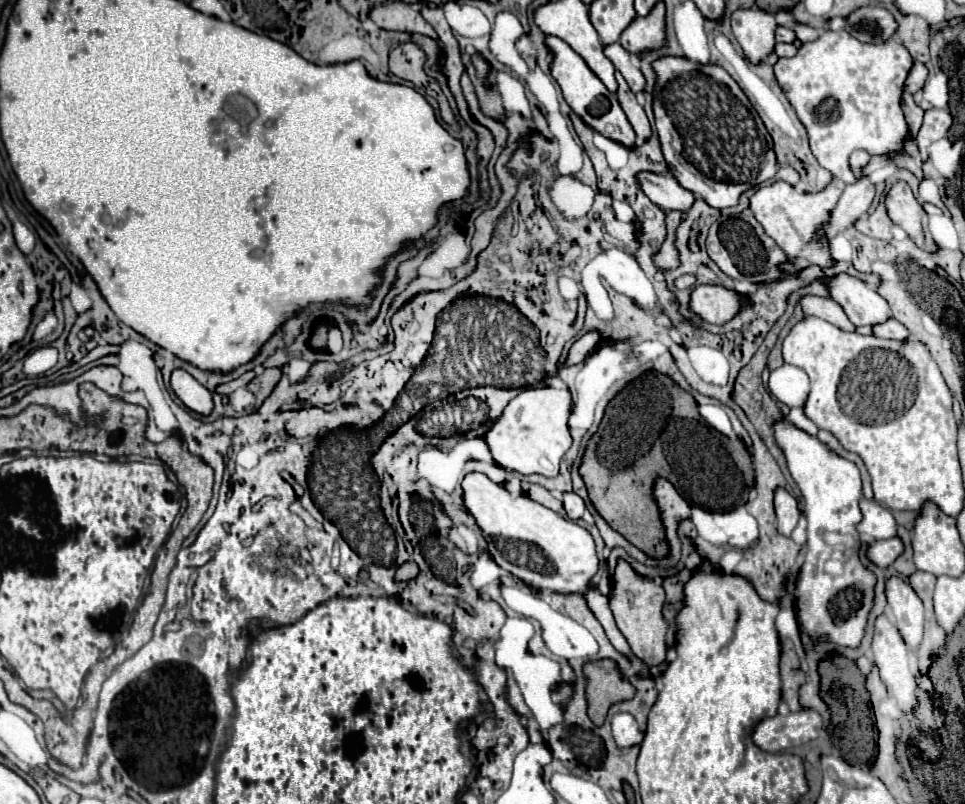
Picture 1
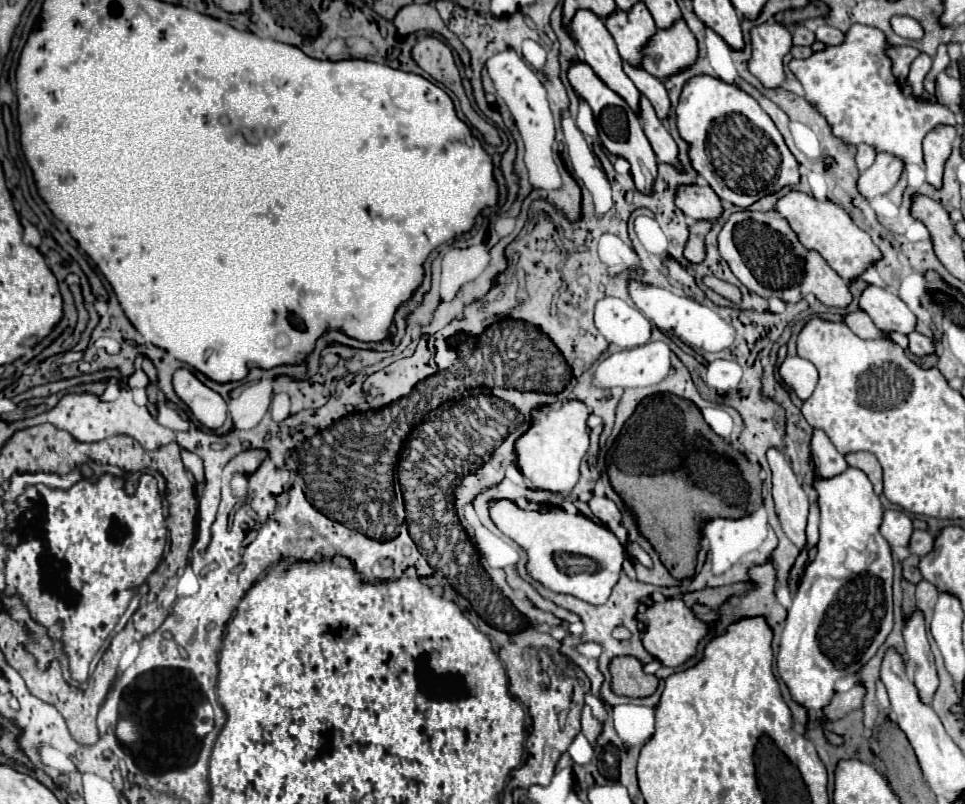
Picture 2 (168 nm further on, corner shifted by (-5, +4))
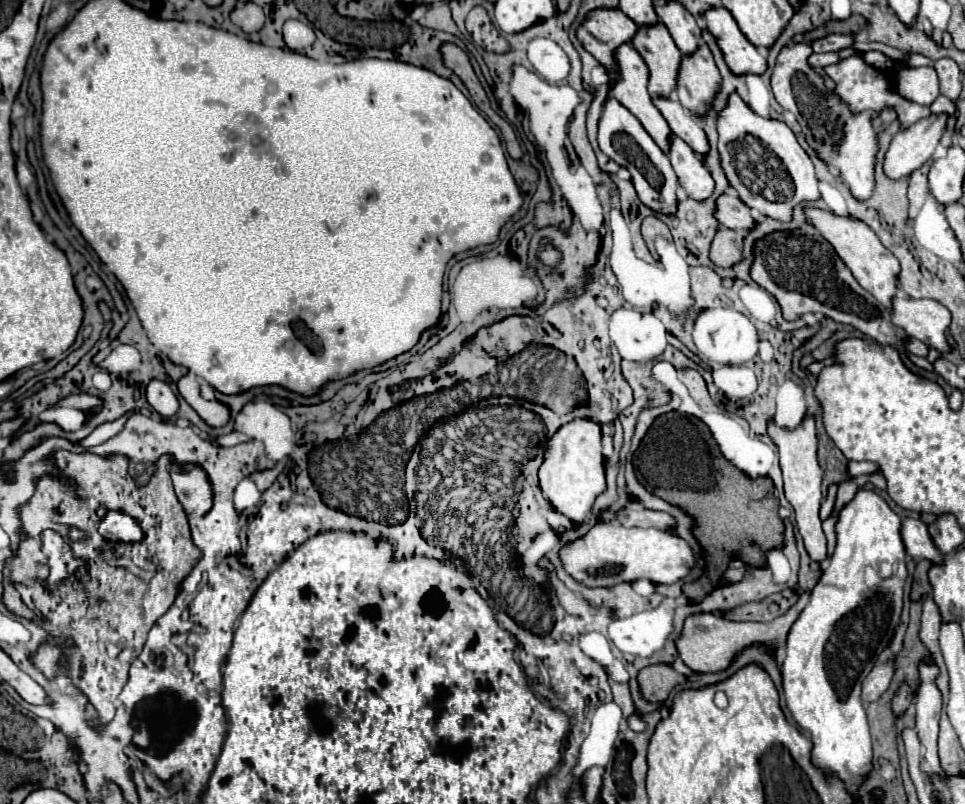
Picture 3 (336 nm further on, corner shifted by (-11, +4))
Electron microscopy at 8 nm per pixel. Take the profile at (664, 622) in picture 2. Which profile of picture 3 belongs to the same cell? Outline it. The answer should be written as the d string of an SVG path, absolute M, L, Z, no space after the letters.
M801 592L797 604L791 606L787 610L787 614L775 618L769 624L761 624L761 622L733 622L733 620L727 620L727 618L717 616L717 614L693 614L693 616L685 618L683 632L675 640L677 652L679 652L681 660L683 660L683 664L687 664L693 672L717 672L717 670L725 670L729 666L729 662L733 660L733 656L741 648L745 648L745 646L749 646L753 642L763 642L763 644L769 646L769 650L775 650L779 646L779 642L787 636L791 624L799 616L799 612L805 608L807 600L809 600L809 594Z

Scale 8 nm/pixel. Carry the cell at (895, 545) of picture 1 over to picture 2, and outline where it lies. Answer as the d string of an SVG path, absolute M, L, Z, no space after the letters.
M915 530L911 536L911 542L909 542L909 550L911 550L911 554L925 556L933 550L933 542L935 542L933 534L929 534L927 530Z

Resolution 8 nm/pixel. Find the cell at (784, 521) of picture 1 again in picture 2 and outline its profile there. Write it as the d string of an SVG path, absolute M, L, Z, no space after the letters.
M777 448L767 450L767 460L773 472L773 500L775 508L781 520L781 526L789 540L797 548L805 548L807 536L805 536L805 526L807 526L807 512L809 512L809 498L795 476L791 464L787 462L785 454Z

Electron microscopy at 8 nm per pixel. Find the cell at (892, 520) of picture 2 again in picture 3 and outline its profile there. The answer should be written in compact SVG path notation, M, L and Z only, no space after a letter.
M905 518L901 524L901 538L903 538L907 554L913 560L927 558L931 562L941 562L941 552L935 548L933 540L929 538L927 526L921 520Z

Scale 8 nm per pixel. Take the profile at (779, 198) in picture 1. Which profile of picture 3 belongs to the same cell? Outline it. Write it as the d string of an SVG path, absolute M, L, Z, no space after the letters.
M805 206L805 216L821 232L821 236L833 246L837 256L845 262L845 266L855 276L855 280L867 292L871 292L885 308L891 308L891 298L895 296L895 290L897 290L895 280L899 274L899 260L881 244L877 234L863 220L857 220L853 216L843 218L833 212L811 208L811 206Z

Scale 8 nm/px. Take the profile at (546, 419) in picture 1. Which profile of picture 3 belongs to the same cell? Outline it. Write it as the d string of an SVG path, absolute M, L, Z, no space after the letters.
M575 418L563 424L545 444L543 464L539 468L539 482L545 498L555 510L565 514L571 522L585 522L597 494L605 490L605 470L601 452L601 428L595 420Z

